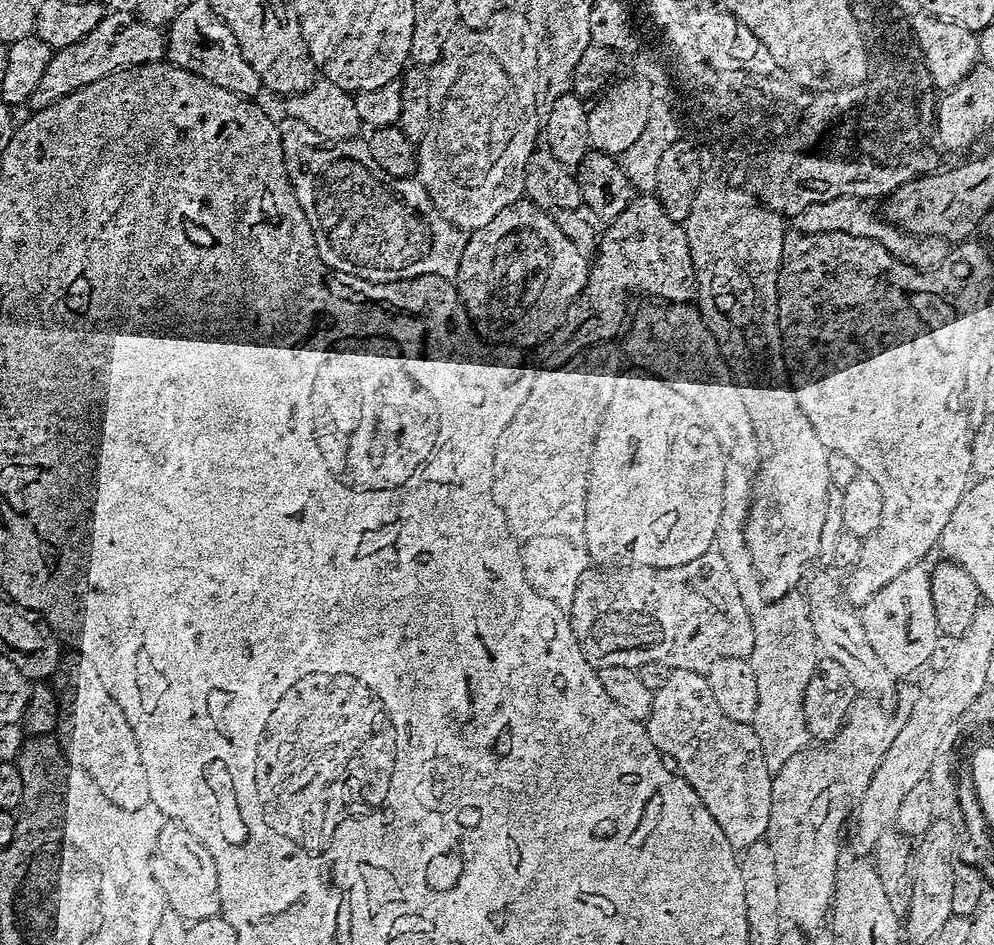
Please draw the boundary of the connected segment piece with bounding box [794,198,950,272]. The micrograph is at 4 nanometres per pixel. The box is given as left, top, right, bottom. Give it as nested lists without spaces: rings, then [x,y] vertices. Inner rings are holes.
[[[834,198],[834,202],[822,202],[802,210],[802,214],[794,217],[795,223],[800,224],[801,233],[838,233],[854,234],[854,238],[870,238],[870,242],[878,242],[878,246],[886,246],[898,262],[906,262],[906,266],[914,266],[919,272],[933,272],[942,262],[946,262],[950,251],[949,241],[940,240],[937,236],[912,236],[895,228],[884,219],[883,215],[872,213],[873,205],[867,200],[858,198]]]

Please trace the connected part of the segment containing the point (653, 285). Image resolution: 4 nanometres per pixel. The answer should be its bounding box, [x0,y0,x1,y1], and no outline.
[538,195,696,368]

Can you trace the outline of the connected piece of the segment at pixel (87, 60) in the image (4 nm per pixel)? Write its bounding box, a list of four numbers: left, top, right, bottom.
[27,11,166,112]

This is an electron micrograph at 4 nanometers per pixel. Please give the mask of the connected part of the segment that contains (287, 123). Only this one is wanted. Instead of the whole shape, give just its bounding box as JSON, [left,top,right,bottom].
[278,118,466,284]

